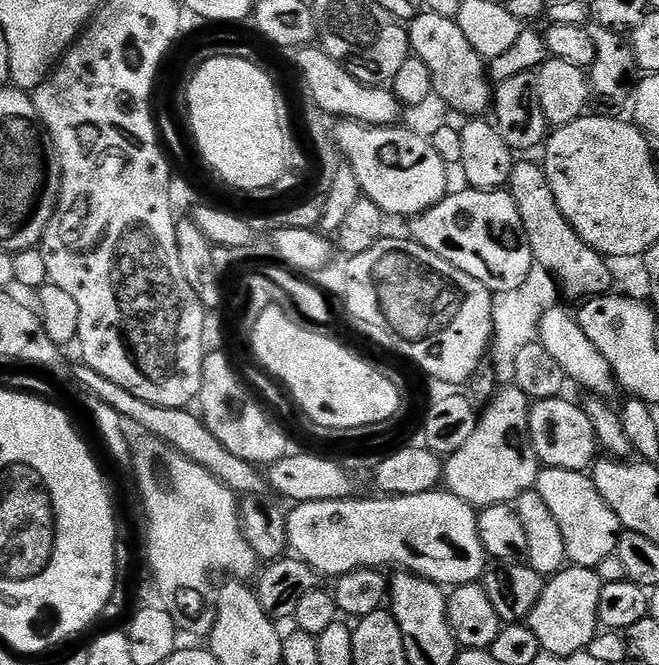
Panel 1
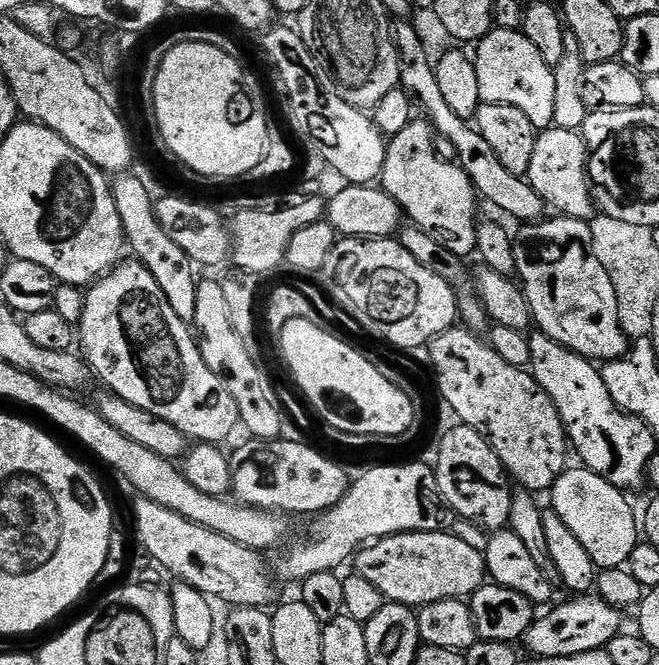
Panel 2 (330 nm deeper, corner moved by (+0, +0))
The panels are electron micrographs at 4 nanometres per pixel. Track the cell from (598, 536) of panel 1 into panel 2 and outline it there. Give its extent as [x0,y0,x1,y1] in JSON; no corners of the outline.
[550,467,638,569]

